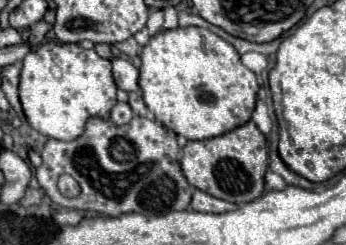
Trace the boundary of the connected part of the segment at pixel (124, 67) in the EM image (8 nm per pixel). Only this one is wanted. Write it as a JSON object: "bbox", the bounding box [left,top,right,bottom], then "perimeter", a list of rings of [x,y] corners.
{"bbox":[112,58,140,92],"perimeter":[[[112,58],[112,72],[114,72],[114,80],[116,80],[118,88],[122,88],[126,92],[140,88],[140,72],[130,60]]]}

